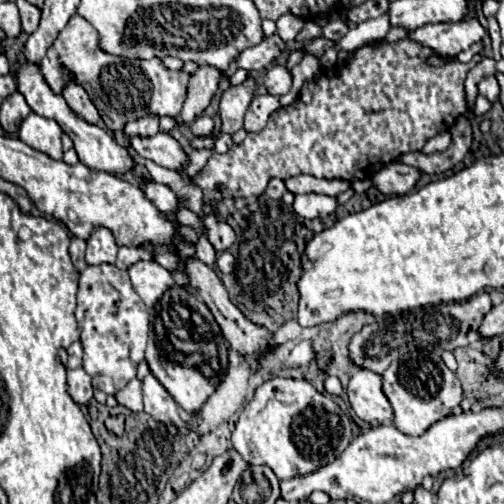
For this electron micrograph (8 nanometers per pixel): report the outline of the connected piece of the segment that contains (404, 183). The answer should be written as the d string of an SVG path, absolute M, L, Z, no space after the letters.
M392 162L392 164L386 164L380 172L376 172L372 180L382 194L392 196L392 194L408 194L418 182L418 178L420 178L418 168Z

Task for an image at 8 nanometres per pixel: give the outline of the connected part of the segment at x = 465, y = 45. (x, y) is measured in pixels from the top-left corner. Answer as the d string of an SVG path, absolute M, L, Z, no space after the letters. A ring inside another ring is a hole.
M476 18L462 20L456 24L424 24L408 34L408 40L416 40L426 48L432 48L440 56L456 56L468 50L474 42L480 42L484 28Z

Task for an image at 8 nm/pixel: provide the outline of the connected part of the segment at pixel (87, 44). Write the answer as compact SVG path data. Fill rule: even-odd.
M74 14L72 20L68 20L64 32L56 38L52 48L48 50L46 58L40 64L40 72L44 80L48 80L48 86L54 92L64 90L68 84L66 72L74 76L74 80L88 92L92 104L100 112L104 124L108 130L122 130L126 122L138 120L140 116L176 116L186 100L186 86L188 86L188 74L182 70L172 72L162 66L160 58L152 60L140 60L138 66L134 64L122 64L118 62L118 56L112 56L100 48L98 32L88 24L80 14Z

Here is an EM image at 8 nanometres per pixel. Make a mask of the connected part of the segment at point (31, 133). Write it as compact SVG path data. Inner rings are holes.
M30 114L20 126L20 140L28 146L52 156L54 160L62 158L62 128L44 116Z

